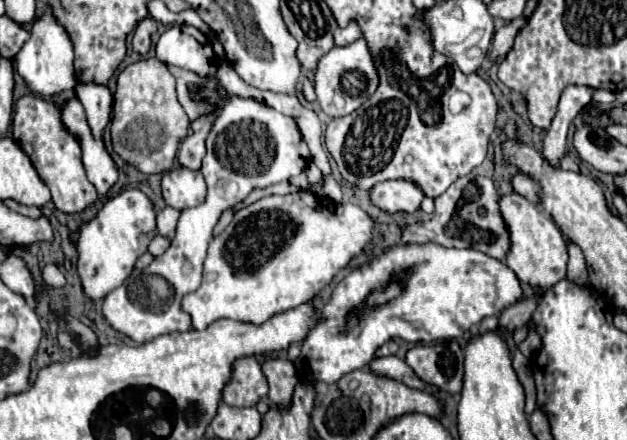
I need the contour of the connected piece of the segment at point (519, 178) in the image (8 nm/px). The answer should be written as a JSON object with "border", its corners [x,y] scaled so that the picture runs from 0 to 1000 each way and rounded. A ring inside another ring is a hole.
{"border":[[[823,393],[817,407],[817,425],[826,443],[839,448],[848,461],[858,461],[858,416],[852,416],[845,402],[839,402],[836,393]]]}

